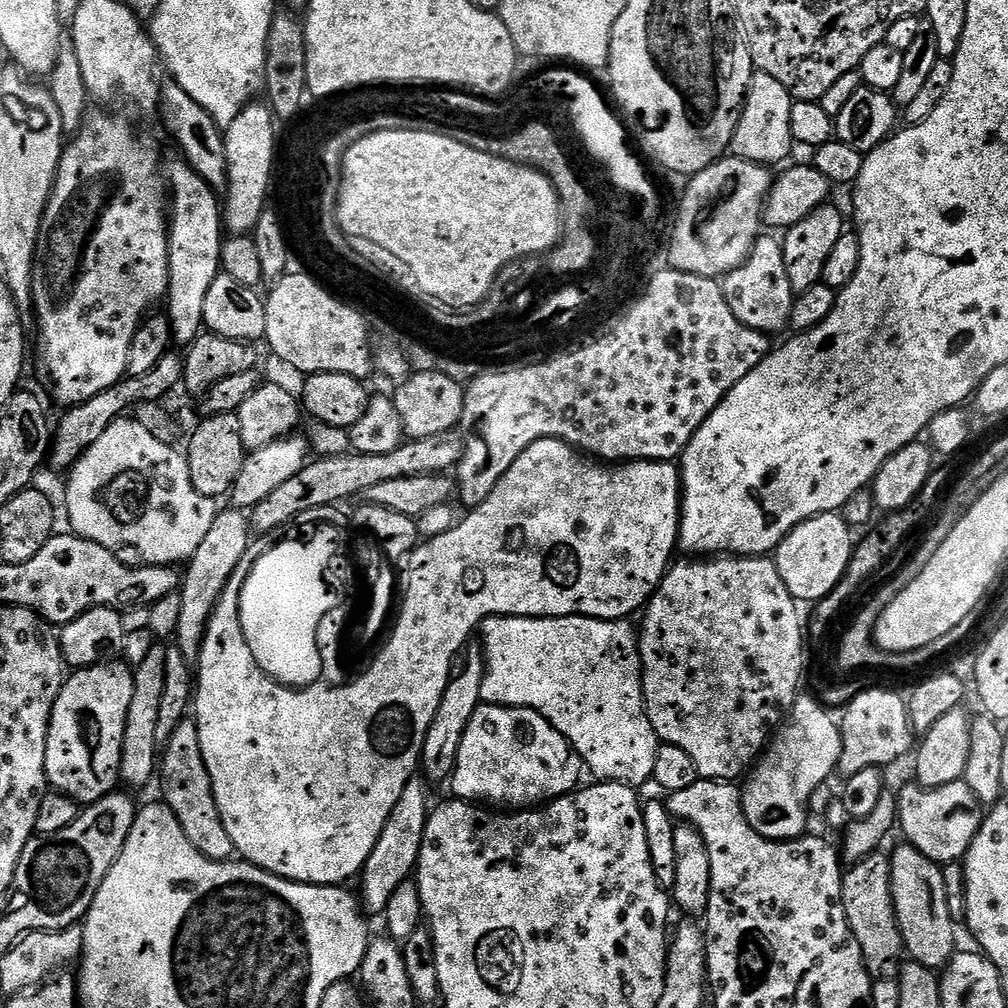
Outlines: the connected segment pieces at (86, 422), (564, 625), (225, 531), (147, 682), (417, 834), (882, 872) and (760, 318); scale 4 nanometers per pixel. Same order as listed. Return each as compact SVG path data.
M170 350L162 358L162 362L158 362L158 366L154 366L154 370L148 371L146 374L138 374L137 376L128 376L119 380L114 386L110 386L110 390L102 390L102 394L98 394L94 398L90 398L85 404L77 404L69 407L68 412L60 420L60 425L55 425L54 435L50 440L50 464L56 468L71 469L72 465L83 456L86 450L90 450L90 446L94 446L94 442L98 442L98 438L102 438L102 430L106 430L106 426L110 426L113 420L121 419L125 415L124 412L133 406L144 402L145 400L163 401L167 392L172 392L184 379L184 358L183 355L176 350Z
M489 616L482 625L482 633L484 632L484 644L482 643L482 651L484 653L484 677L482 678L482 701L485 704L501 704L507 708L529 708L538 714L542 714L542 718L546 718L546 722L550 722L550 726L554 730L558 730L558 734L562 734L568 740L573 752L580 757L583 767L593 772L595 779L600 782L611 782L613 784L631 784L633 786L641 786L640 784L649 783L652 780L652 771L654 770L654 754L659 750L661 741L656 739L656 732L650 726L648 721L648 710L644 707L644 673L640 666L640 645L638 643L638 632L635 627L628 625L627 619L622 620L595 620L589 616Z
M228 506L225 512L224 509L217 511L214 526L210 526L206 538L202 538L202 546L198 546L198 550L194 550L192 557L186 561L182 583L178 589L182 598L182 614L178 618L174 644L191 666L199 661L200 647L206 634L206 626L210 622L210 614L214 614L214 606L218 598L222 598L226 582L230 582L234 570L238 570L238 562L242 562L248 556L248 532L250 533L250 520L241 509Z
M157 646L146 654L143 662L135 665L134 698L130 702L130 714L126 714L126 734L122 738L122 758L120 759L120 780L128 783L129 789L144 788L153 783L158 772L158 710L162 703L162 689L166 682L166 654L168 648Z
M420 774L413 776L410 782L406 782L406 790L402 790L402 798L398 798L398 806L390 810L390 818L370 858L366 858L364 871L358 877L358 883L360 883L358 896L362 901L363 911L369 917L379 917L384 913L386 902L390 902L394 890L398 890L398 886L409 883L410 877L415 873L430 811L428 788L430 788L429 781Z
M877 850L871 856L857 860L844 872L842 902L850 930L862 950L862 958L868 967L868 975L873 980L882 978L894 980L899 977L900 965L906 949L894 910L892 862L887 855L883 856L882 853L883 851Z
M772 234L761 235L752 247L752 252L734 271L723 277L724 297L734 310L738 322L750 326L765 334L780 332L789 327L788 319L792 313L794 293L790 286L790 278L786 278L786 258L784 245Z

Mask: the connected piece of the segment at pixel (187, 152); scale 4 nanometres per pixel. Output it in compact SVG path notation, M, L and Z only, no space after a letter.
M164 82L160 86L158 112L164 115L164 122L172 131L180 146L183 159L211 186L213 190L220 190L228 183L228 162L226 158L226 142L224 128L214 122L214 118L182 86L175 82Z

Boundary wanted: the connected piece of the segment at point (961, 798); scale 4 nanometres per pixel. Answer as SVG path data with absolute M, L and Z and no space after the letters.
M955 780L941 788L921 788L913 783L902 789L899 797L899 831L904 831L903 839L917 848L926 858L941 866L963 861L970 842L978 834L982 819L980 799L963 780Z

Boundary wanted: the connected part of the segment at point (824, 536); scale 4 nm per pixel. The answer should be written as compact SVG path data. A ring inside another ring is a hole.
M827 512L799 524L778 545L774 553L776 569L792 597L798 602L815 602L826 598L826 594L838 586L838 578L846 574L853 547L854 532L844 521L843 515Z

